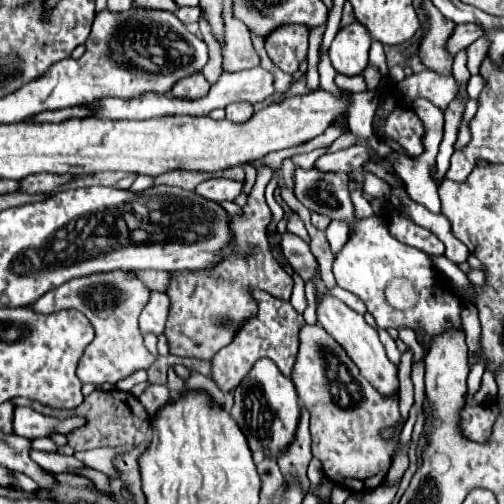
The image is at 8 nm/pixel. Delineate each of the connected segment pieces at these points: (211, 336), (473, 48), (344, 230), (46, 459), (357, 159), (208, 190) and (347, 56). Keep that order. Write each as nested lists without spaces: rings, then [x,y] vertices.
[[[261,166],[257,170],[257,182],[247,198],[247,204],[241,208],[241,214],[229,214],[229,230],[233,240],[227,250],[245,252],[245,256],[223,254],[223,258],[211,268],[173,272],[167,286],[169,316],[165,326],[171,354],[209,360],[213,354],[217,354],[217,350],[231,344],[239,328],[257,314],[257,302],[251,290],[265,290],[276,298],[290,300],[293,278],[275,260],[267,240],[267,224],[271,220],[271,212],[265,204],[265,186],[269,184],[271,176],[273,168]]]
[[[479,38],[467,46],[467,68],[471,75],[479,74],[480,65],[488,52],[489,42],[485,42],[485,38]]]
[[[333,220],[329,224],[329,228],[325,230],[325,234],[327,234],[327,240],[331,244],[333,254],[337,254],[343,248],[343,244],[347,242],[347,238],[349,238],[349,228],[347,228],[347,224],[343,220]]]
[[[31,448],[29,450],[31,460],[35,460],[39,466],[43,466],[45,470],[53,470],[53,472],[65,472],[67,468],[77,468],[83,466],[81,462],[77,462],[73,456],[61,456],[57,452],[41,452]]]
[[[351,146],[333,154],[323,154],[317,162],[315,168],[321,172],[353,172],[357,170],[365,160],[369,160],[369,150],[365,146]]]
[[[211,178],[201,182],[195,192],[199,196],[205,196],[213,202],[221,202],[221,200],[233,200],[239,192],[243,190],[243,182],[237,180],[229,180],[229,178]]]
[[[353,22],[349,26],[339,28],[329,48],[329,60],[333,68],[347,76],[361,74],[369,64],[371,42],[373,40],[361,22]]]

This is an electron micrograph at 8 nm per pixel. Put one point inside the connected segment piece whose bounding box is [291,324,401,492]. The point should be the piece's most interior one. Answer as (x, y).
(347, 413)

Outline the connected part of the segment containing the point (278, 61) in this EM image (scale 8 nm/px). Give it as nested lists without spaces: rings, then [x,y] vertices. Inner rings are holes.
[[[283,24],[265,38],[265,50],[275,66],[287,74],[297,72],[309,48],[309,26]]]

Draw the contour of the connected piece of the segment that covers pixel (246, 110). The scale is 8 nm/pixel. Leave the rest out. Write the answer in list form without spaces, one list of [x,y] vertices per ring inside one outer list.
[[[233,102],[227,108],[227,118],[233,122],[245,122],[253,114],[253,104],[251,102]]]

